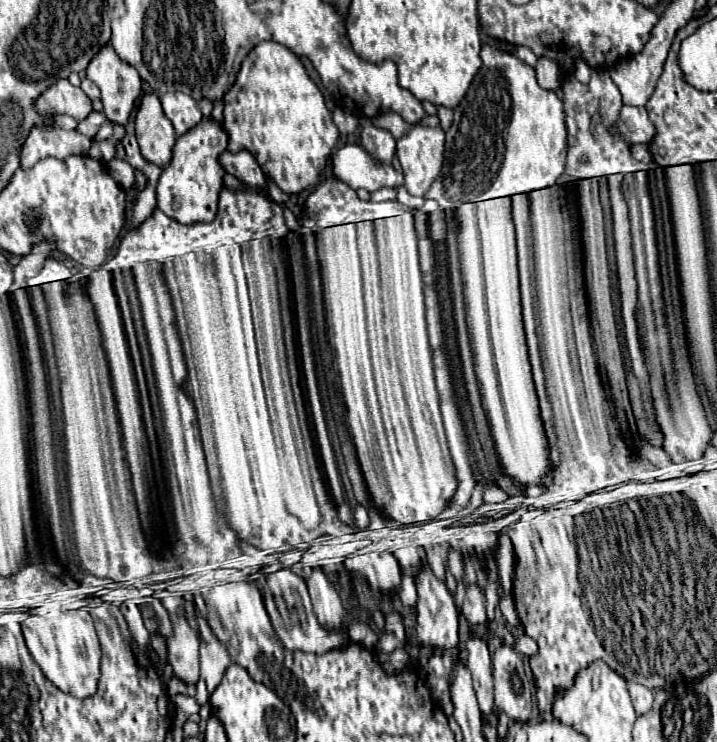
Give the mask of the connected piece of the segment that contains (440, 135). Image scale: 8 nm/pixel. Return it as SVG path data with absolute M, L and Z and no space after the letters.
M416 124L396 140L396 158L406 176L406 190L424 196L438 178L444 160L444 130Z

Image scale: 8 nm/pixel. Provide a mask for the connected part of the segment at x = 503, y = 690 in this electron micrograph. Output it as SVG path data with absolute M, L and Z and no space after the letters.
M500 646L492 656L492 674L494 674L494 702L500 712L508 718L526 724L532 720L532 684L524 674L522 660L510 646Z

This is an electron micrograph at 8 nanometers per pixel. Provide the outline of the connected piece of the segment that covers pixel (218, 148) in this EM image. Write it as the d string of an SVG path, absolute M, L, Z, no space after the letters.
M202 118L194 130L178 136L174 150L172 150L172 162L168 168L162 170L162 176L156 186L156 198L158 208L178 220L180 224L194 224L194 222L212 222L214 214L218 210L218 194L224 186L224 168L220 164L220 154L228 146L228 132L222 122L216 122L212 118Z

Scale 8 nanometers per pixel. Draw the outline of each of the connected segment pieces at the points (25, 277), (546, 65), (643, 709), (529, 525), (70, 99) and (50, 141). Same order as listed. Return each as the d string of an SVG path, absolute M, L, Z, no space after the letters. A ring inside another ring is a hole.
M34 246L34 250L30 254L26 254L22 258L22 262L14 268L14 286L12 286L12 290L26 288L26 282L42 270L44 260L50 252L52 252L50 246Z
M548 58L538 60L538 64L534 66L536 70L536 80L542 88L546 90L560 90L560 80L558 80L558 66L554 66L554 62L550 62Z
M628 680L628 690L630 690L630 696L632 696L632 702L634 702L634 708L638 714L646 714L650 708L652 708L652 702L654 702L654 692L634 680Z
M617 489L599 490L574 503L559 503L550 510L536 508L537 505L531 505L531 502L523 502L518 509L488 523L489 529L499 529L498 534L507 534L514 544L514 604L526 634L538 642L538 654L530 658L530 668L536 678L536 698L542 714L552 712L554 700L560 698L564 690L572 688L576 674L586 670L592 662L604 660L620 676L622 672L626 672L626 666L622 670L622 662L614 654L606 652L594 632L590 616L582 608L582 602L586 604L586 584L596 582L594 574L598 574L600 568L590 527L593 524L591 512L613 502L617 502ZM579 515L588 521L588 524L580 525L584 530L576 529Z
M58 80L42 98L36 102L38 112L56 112L56 114L66 114L76 118L78 122L84 120L92 112L92 102L90 98L76 86L72 86L68 80Z
M54 126L32 128L20 152L20 166L30 168L48 156L66 158L66 154L88 154L88 150L90 138L78 130L62 130Z

